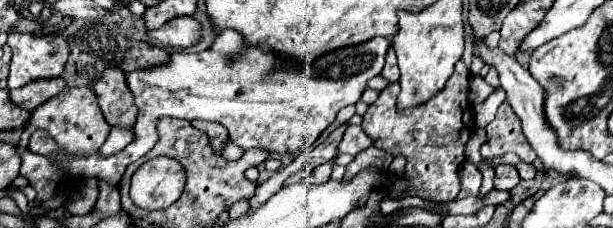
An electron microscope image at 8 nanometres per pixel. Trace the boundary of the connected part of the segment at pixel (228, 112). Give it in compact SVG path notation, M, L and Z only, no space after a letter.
M224 30L216 42L198 54L186 54L186 52L170 52L166 64L150 66L144 70L134 70L126 72L126 86L134 94L134 104L140 114L140 122L136 122L136 142L128 144L120 154L114 156L100 156L100 154L90 154L90 156L70 156L64 154L62 148L56 144L56 140L46 132L46 130L36 130L30 136L28 148L36 154L42 154L58 164L58 168L70 176L70 178L98 178L108 182L110 186L118 186L122 174L126 168L142 158L148 150L154 148L158 142L158 132L156 132L156 122L164 116L170 118L184 118L184 120L210 120L210 122L220 122L228 132L230 140L240 146L242 150L250 148L260 148L266 152L296 152L306 144L314 144L316 138L336 120L336 114L348 106L356 104L366 90L366 82L374 76L378 76L384 68L384 58L388 54L388 48L392 42L388 38L372 38L360 46L348 46L334 50L332 54L320 56L314 64L310 66L300 66L300 62L276 58L274 54L264 54L256 46L246 46L244 40L234 32L234 30Z

